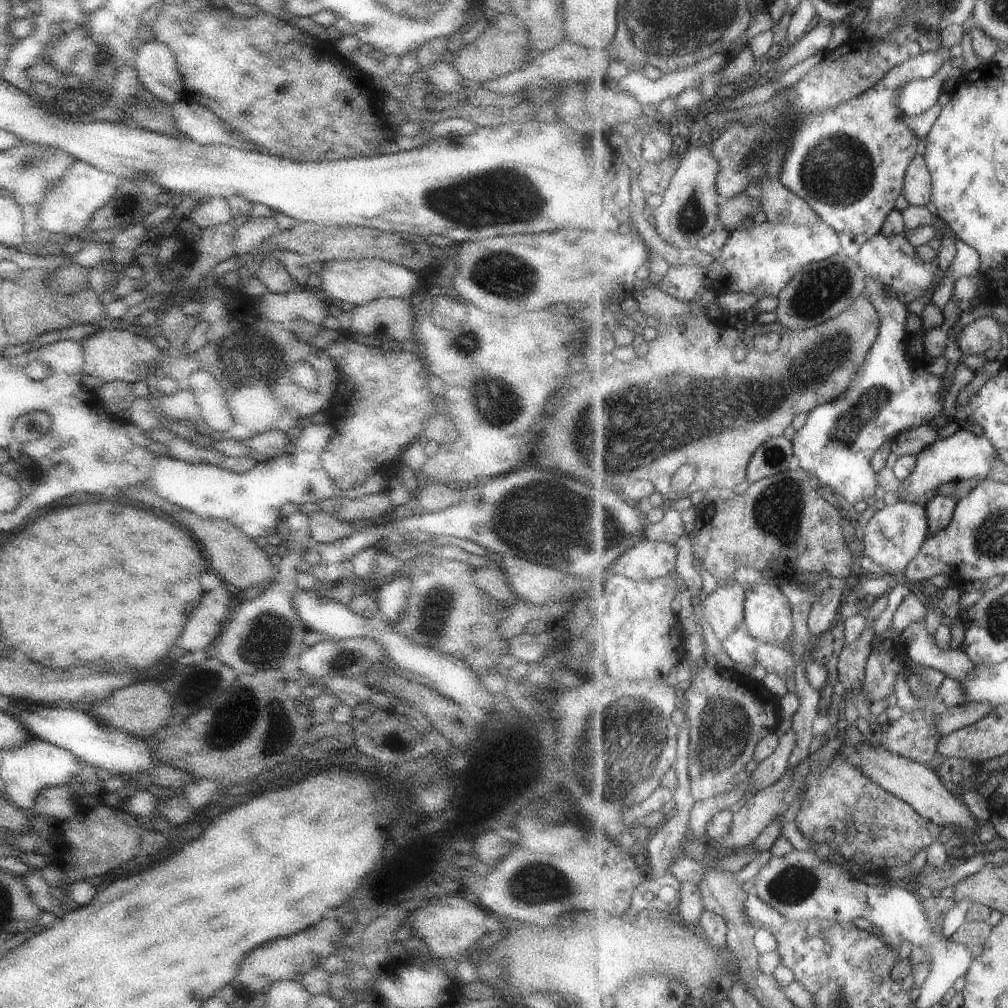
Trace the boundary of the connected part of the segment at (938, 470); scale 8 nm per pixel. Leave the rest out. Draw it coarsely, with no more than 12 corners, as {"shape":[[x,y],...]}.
{"shape":[[957,430],[917,455],[924,485],[987,479],[997,460],[985,436]]}

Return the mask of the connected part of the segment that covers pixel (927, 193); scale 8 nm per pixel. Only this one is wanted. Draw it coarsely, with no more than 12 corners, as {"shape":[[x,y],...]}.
{"shape":[[924,155],[906,170],[902,194],[911,205],[933,201]]}

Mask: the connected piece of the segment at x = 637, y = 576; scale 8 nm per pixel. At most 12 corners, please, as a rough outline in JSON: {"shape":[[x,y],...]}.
{"shape":[[645,539],[609,568],[652,581],[677,566],[677,548]]}

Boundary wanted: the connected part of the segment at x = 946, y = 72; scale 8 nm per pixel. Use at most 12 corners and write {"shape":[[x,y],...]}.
{"shape":[[952,59],[928,79],[908,82],[900,91],[905,115],[920,115],[941,96],[943,82],[965,76]]}

